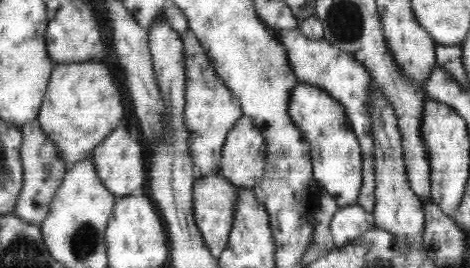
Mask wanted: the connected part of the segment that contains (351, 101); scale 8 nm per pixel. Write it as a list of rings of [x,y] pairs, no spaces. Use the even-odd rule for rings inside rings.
[[[298,27],[289,31],[275,30],[273,33],[287,50],[287,58],[293,68],[293,74],[297,76],[297,81],[323,88],[345,108],[345,114],[349,118],[351,130],[359,140],[363,156],[363,183],[357,203],[363,207],[364,211],[373,212],[376,204],[375,156],[373,155],[375,144],[373,143],[373,134],[371,134],[371,112],[369,112],[369,104],[367,104],[371,97],[371,74],[363,63],[355,60],[351,53],[340,51],[337,46],[329,43],[324,37],[318,40],[309,39],[301,33]]]

